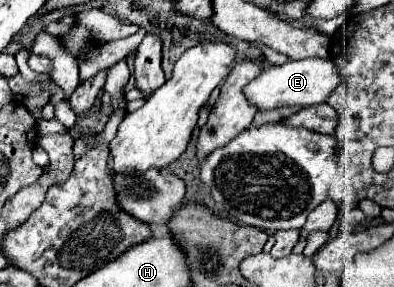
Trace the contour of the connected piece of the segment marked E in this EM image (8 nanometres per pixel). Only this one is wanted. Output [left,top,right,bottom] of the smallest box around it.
[243,58,339,112]

